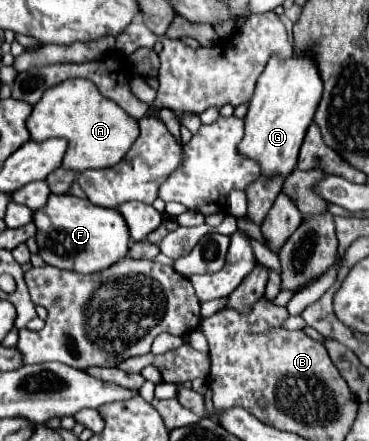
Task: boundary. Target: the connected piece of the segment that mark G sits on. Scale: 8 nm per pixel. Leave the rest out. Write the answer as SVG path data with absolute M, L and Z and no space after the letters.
M292 55L288 61L280 61L278 57L270 59L258 77L254 95L248 103L248 113L244 117L244 139L238 143L238 153L254 159L262 169L260 175L264 177L288 177L296 169L298 151L320 97L322 79L310 55Z

